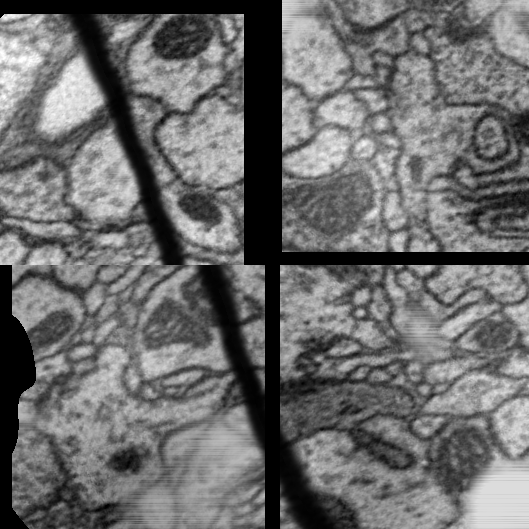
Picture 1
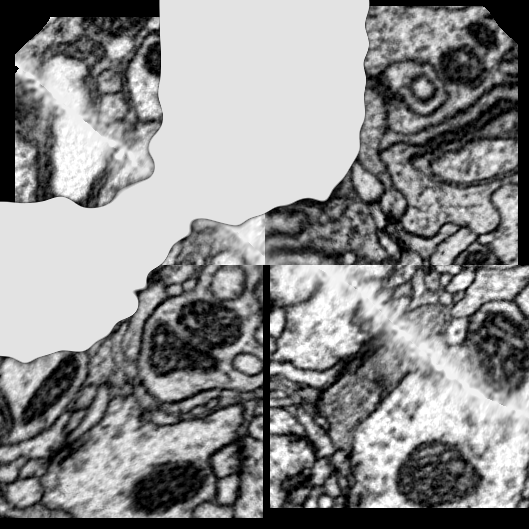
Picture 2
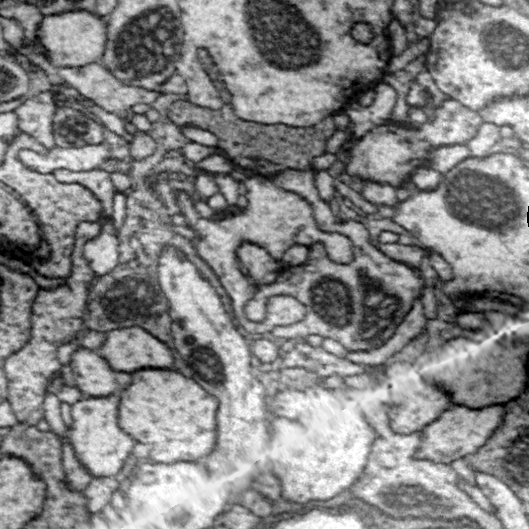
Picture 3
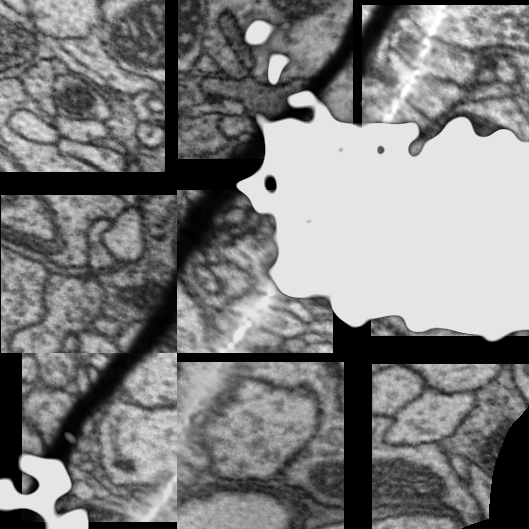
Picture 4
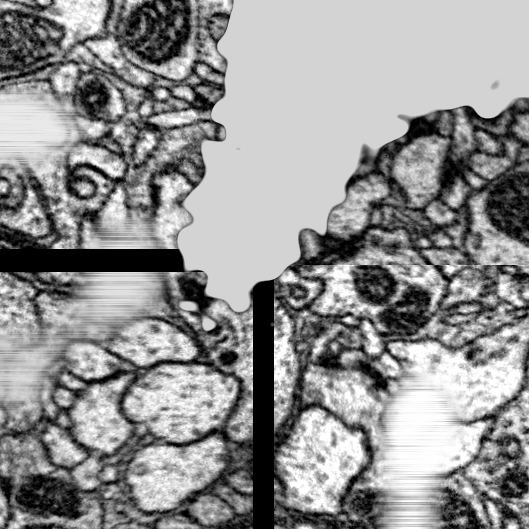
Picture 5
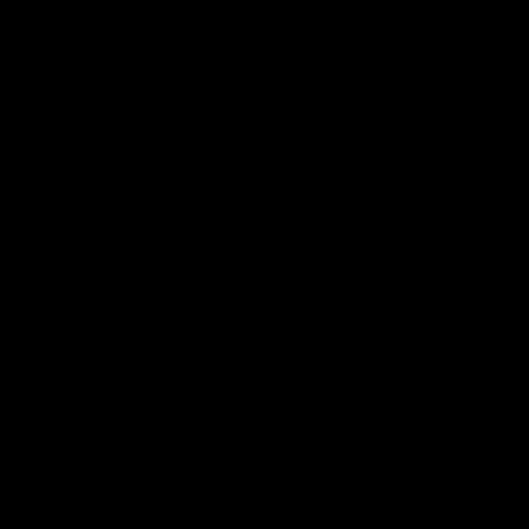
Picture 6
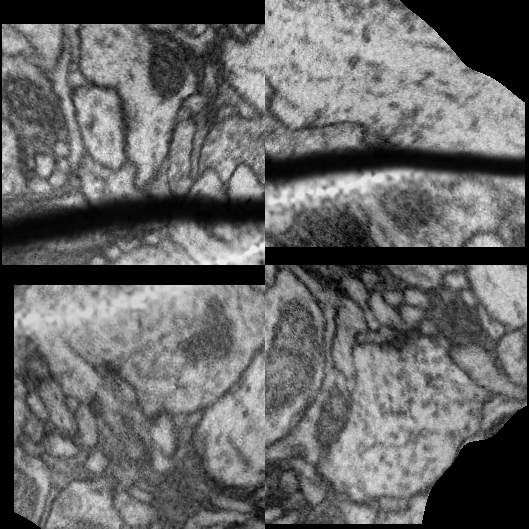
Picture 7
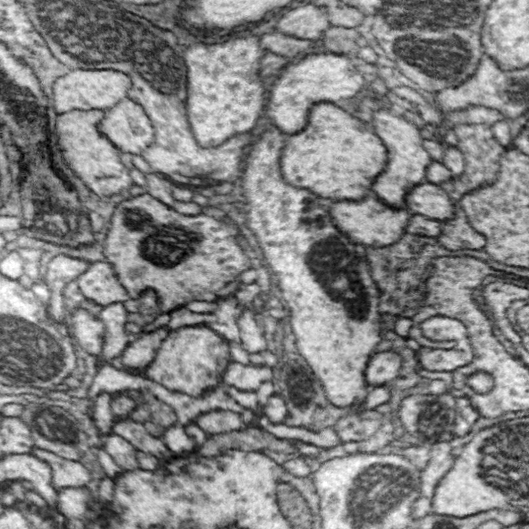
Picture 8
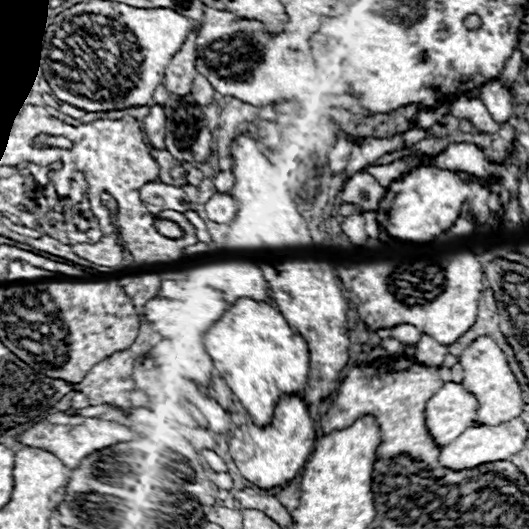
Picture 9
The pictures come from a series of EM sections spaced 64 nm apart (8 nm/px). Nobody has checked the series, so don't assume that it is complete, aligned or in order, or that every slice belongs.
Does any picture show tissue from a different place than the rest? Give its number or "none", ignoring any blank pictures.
7

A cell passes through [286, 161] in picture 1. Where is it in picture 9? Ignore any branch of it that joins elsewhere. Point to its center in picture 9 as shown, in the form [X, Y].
[230, 272]

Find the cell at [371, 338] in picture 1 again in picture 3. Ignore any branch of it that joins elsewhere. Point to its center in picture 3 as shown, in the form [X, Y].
[274, 220]

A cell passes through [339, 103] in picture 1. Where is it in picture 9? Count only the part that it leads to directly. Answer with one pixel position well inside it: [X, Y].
[169, 315]

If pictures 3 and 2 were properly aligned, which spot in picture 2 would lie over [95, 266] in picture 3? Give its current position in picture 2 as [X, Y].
[365, 177]

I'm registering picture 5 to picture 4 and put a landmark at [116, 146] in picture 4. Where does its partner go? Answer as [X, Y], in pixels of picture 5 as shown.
[121, 145]

